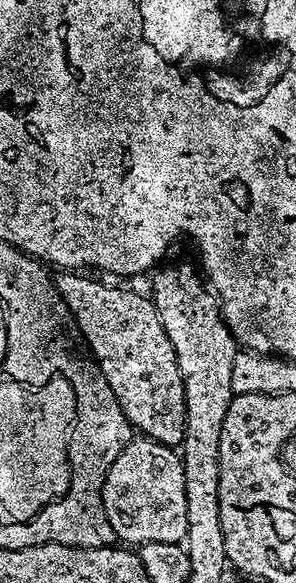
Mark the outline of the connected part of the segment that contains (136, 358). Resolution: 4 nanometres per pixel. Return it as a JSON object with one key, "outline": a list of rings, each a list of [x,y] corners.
{"outline":[[[58,270],[53,275],[54,288],[60,292],[60,300],[68,308],[72,322],[78,325],[78,330],[82,333],[82,338],[86,341],[88,349],[94,353],[94,358],[98,361],[96,365],[97,373],[100,375],[101,381],[108,384],[108,388],[116,395],[118,407],[124,412],[127,423],[141,437],[151,438],[154,442],[159,442],[171,448],[181,447],[184,440],[184,424],[186,423],[186,405],[184,404],[184,380],[180,380],[180,368],[176,364],[176,352],[172,348],[172,340],[168,340],[168,332],[164,332],[164,324],[160,324],[160,312],[156,312],[153,297],[137,294],[134,290],[121,290],[118,286],[109,286],[106,282],[97,282],[94,278],[85,278],[87,275],[82,272],[72,270]]]}

